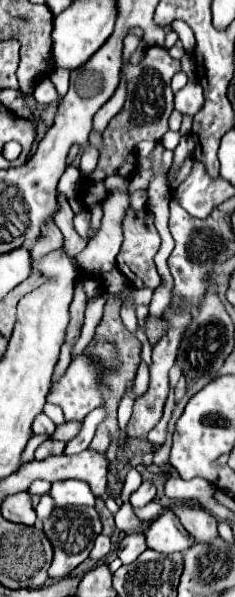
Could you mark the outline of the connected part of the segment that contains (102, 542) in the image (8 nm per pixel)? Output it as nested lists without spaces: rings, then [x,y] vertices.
[[[99,535],[99,537],[95,539],[95,547],[93,547],[93,551],[91,551],[91,559],[99,561],[99,559],[103,559],[109,551],[111,551],[111,539],[109,539],[107,535]]]

